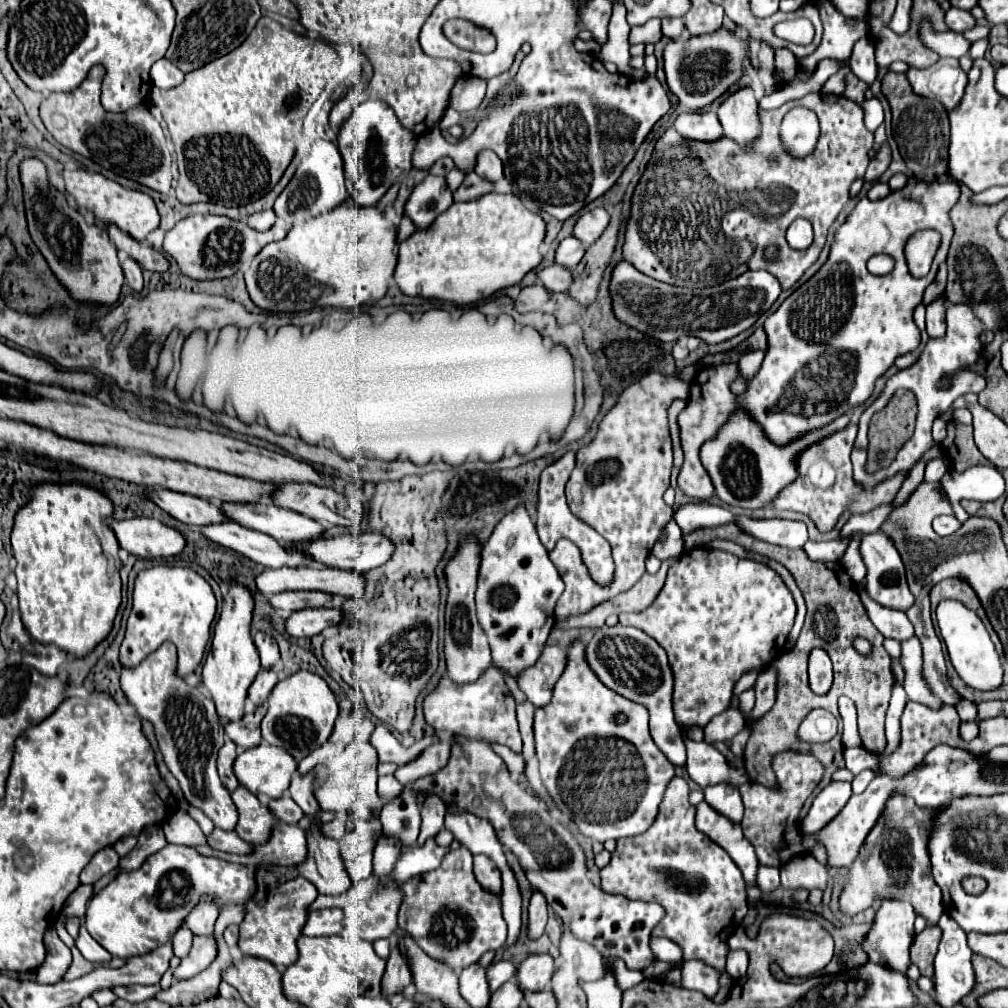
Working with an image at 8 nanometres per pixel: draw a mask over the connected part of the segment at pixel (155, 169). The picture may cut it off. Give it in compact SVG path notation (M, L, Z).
M97 64L89 70L89 76L75 90L49 94L39 106L45 128L65 148L97 162L99 166L123 178L135 180L151 190L167 194L171 190L171 154L167 150L165 134L159 122L145 108L133 108L125 114L103 110L99 102L103 76L105 68Z

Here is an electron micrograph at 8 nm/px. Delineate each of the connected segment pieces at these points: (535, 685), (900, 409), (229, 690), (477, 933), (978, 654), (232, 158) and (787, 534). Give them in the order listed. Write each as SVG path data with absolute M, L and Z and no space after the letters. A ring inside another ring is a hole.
M545 646L541 658L533 668L527 668L519 676L519 688L525 692L527 700L537 708L549 704L553 694L553 684L559 680L565 670L565 648L561 646Z
M897 390L885 410L877 412L868 431L866 471L870 474L888 467L897 450L913 436L917 418L917 400L909 390ZM879 450L885 450L885 458L878 464Z
M229 580L229 590L223 596L221 616L213 628L211 648L203 664L203 686L209 690L217 706L217 714L225 720L241 718L243 702L247 698L247 688L255 680L257 672L261 670L259 654L257 654L257 648L249 632L253 608L255 608L255 602L253 602L253 594L249 592L249 588L245 588L237 580Z
M467 848L451 850L441 868L415 876L403 884L403 890L405 900L399 908L399 928L409 932L423 952L435 960L445 960L455 972L471 966L485 952L503 948L507 924L501 914L501 896L493 896L493 892L485 892L477 884Z
M941 600L937 606L937 622L941 628L943 642L947 644L951 664L955 666L963 682L967 682L971 688L977 688L977 690L997 688L1003 678L1003 668L999 662L999 654L995 652L995 646L981 618L973 610L969 610L965 604L961 604L959 600Z
M263 16L237 50L205 64L199 70L189 72L181 86L175 86L171 90L151 88L149 100L159 106L177 150L179 202L245 206L271 192L295 154L295 144L301 136L301 126L307 110L319 98L327 82L335 76L337 68L339 54L331 44L295 34L283 28L279 22Z
M737 516L737 526L751 536L765 540L769 544L779 544L787 548L801 548L807 542L805 522L795 520L751 520L747 516Z

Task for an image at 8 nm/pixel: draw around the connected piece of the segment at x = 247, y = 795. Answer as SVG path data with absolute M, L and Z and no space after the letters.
M245 786L233 790L231 798L239 810L239 822L235 832L253 846L265 844L277 824L273 812L263 806L257 796L253 796Z

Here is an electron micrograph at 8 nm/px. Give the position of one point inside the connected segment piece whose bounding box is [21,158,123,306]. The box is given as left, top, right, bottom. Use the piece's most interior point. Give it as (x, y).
(80, 255)

